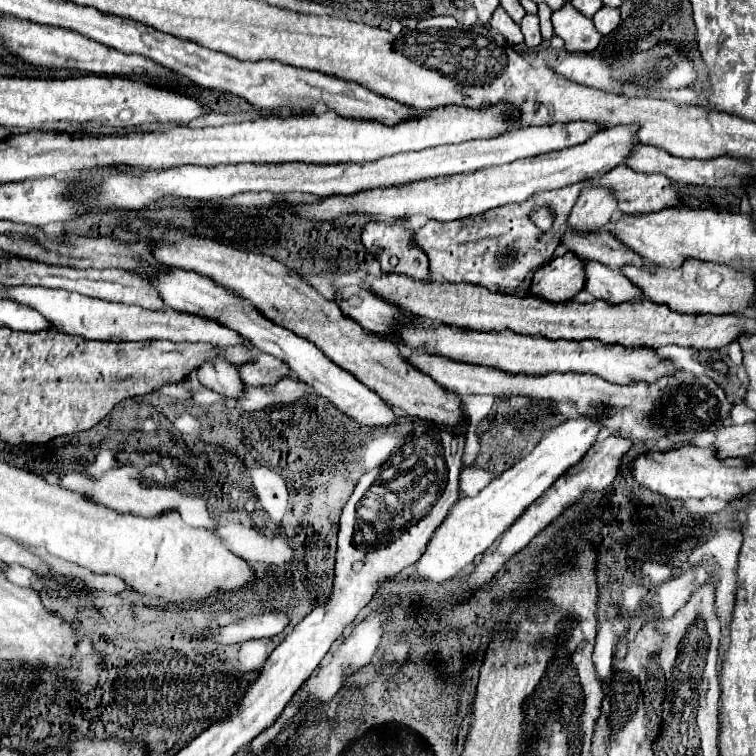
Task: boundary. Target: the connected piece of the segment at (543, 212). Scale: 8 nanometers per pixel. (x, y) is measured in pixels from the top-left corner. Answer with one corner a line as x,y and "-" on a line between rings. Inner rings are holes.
539,208
539,210
533,212
531,220
533,220
541,230
549,230
549,228
551,228
551,222
553,222
553,216
551,216
551,212
549,212
547,208

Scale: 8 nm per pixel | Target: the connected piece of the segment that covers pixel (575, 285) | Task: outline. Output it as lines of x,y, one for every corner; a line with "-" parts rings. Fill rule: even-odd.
567,252
535,272
531,294
543,296
549,302
565,302
571,300
583,286
583,260
573,252

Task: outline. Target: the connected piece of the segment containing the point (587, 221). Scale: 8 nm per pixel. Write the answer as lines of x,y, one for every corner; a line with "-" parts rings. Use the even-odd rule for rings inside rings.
585,188
575,208
571,210
567,228
603,228
609,224
615,208
617,202
609,190

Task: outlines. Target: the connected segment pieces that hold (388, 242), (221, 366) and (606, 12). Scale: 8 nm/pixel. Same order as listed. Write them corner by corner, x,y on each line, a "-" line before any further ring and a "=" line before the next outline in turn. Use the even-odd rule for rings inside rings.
397,220
393,226
385,226
383,222
369,222
363,228
361,240
365,248
379,258
381,270
385,274
413,276
413,280
427,282
427,256
411,242
411,232
405,230
403,220
=
217,356
197,370
197,380
201,386
221,394
227,400
239,400
243,396
245,384
239,376
239,368
223,362
=
603,6
595,16
593,16
593,22
595,22
595,28
601,32
601,34
609,34
613,32
619,22
621,22
621,16
619,16
619,8
607,8

